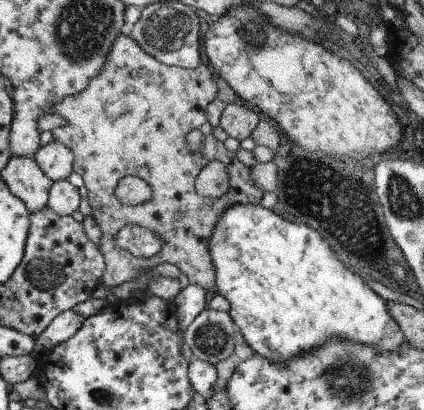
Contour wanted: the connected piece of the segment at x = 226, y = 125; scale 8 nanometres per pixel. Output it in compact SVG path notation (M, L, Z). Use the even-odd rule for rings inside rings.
M227 104L218 125L228 137L241 141L250 136L258 122L259 117L253 111L239 104Z

